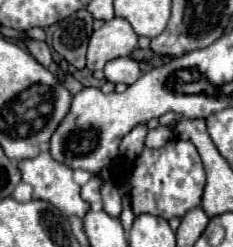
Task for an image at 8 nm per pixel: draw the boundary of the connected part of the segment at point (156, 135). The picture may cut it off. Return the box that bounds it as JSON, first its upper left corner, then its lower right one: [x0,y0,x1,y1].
[145,126,174,149]

